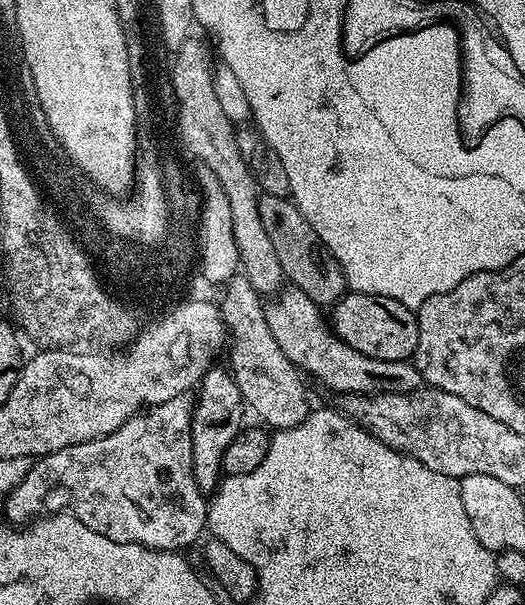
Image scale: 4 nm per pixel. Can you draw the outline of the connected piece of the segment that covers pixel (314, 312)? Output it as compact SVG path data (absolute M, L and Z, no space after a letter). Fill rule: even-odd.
M292 286L284 287L274 293L272 300L275 301L272 304L268 303L265 308L269 330L273 334L277 346L281 346L285 358L289 358L295 363L295 367L306 373L308 377L310 377L309 375L316 376L325 387L332 388L335 394L362 396L381 392L414 392L416 388L420 387L419 372L415 369L414 363L405 360L385 362L377 358L369 358L365 354L361 354L361 350L353 350L353 346L349 346L333 331L324 309L316 305L301 289Z

